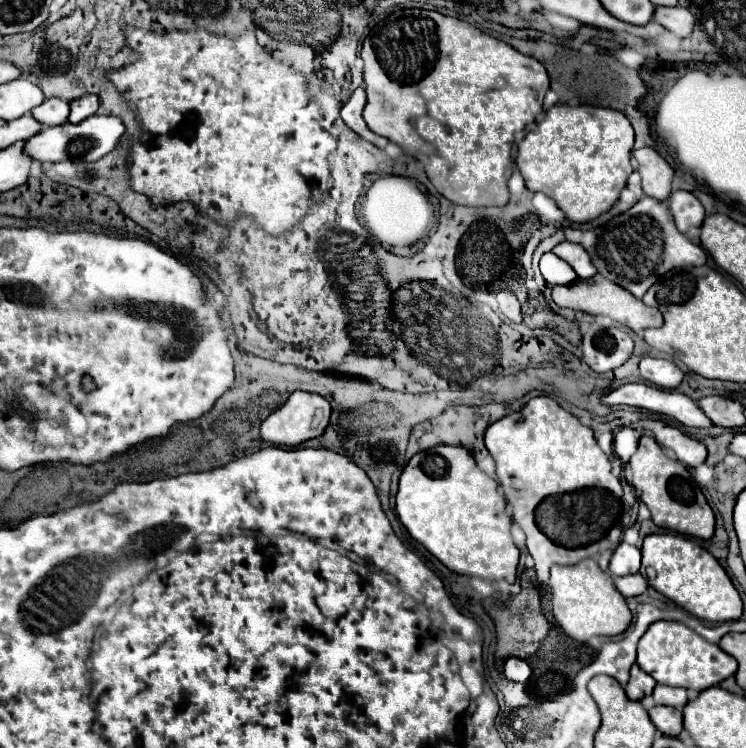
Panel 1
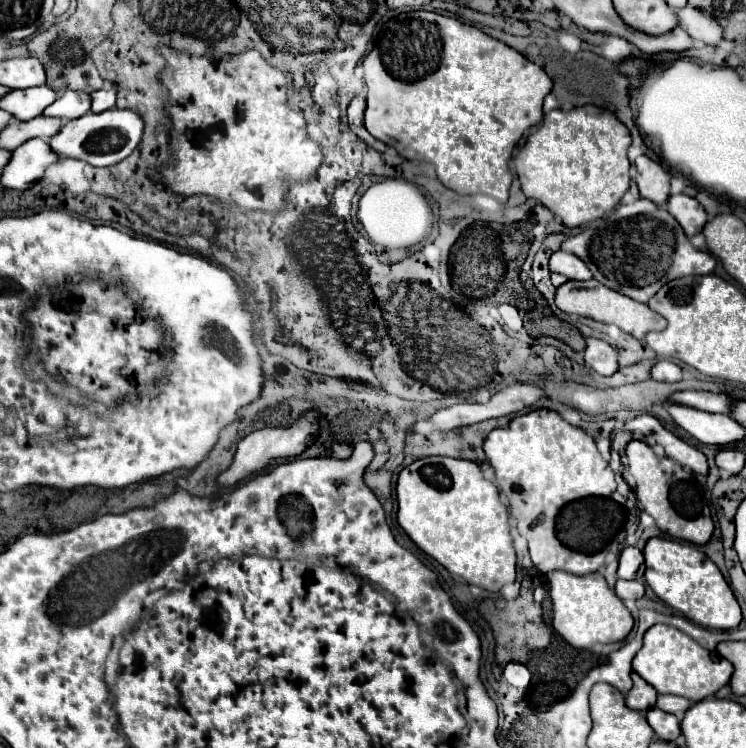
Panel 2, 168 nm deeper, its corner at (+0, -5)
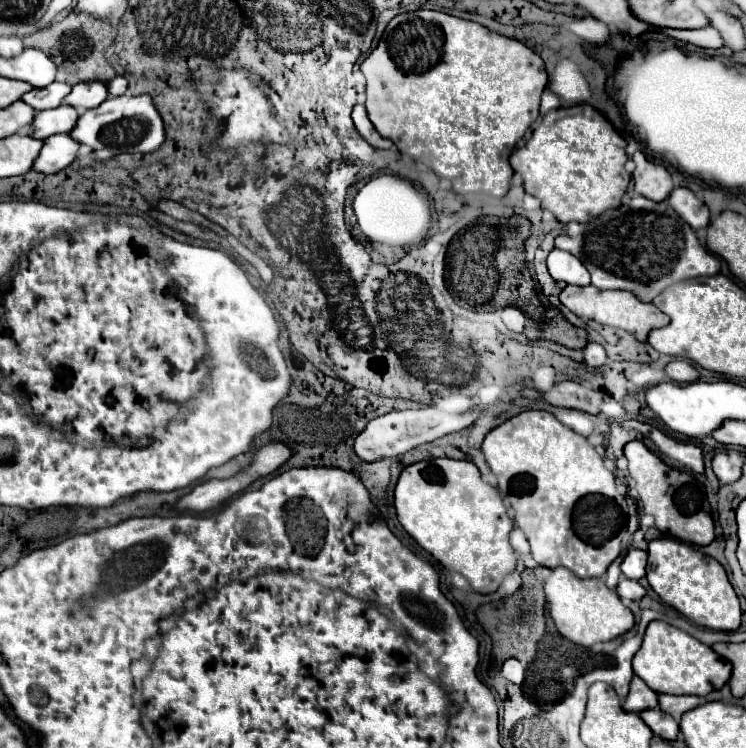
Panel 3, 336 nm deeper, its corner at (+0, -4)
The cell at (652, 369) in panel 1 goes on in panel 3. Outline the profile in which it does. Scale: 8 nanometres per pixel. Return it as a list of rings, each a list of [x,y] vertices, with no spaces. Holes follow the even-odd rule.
[[[670,361],[666,365],[666,375],[678,383],[692,383],[698,379],[698,371],[688,361]]]

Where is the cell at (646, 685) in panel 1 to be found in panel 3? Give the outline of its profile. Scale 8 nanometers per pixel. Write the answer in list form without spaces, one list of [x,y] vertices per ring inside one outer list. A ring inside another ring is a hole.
[[[634,677],[630,683],[630,693],[624,699],[624,709],[640,713],[644,709],[654,709],[654,707],[658,707],[658,695],[640,677]]]

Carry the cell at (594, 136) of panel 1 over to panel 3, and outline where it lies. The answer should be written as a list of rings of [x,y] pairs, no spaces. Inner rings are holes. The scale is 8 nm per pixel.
[[[592,105],[560,107],[546,113],[524,147],[510,155],[510,165],[524,179],[526,193],[540,199],[560,223],[588,223],[606,209],[616,209],[630,183],[624,169],[626,141]]]

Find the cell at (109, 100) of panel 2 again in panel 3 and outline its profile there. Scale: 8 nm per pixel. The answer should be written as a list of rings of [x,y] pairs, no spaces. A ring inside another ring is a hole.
[[[114,77],[110,83],[108,83],[108,93],[114,95],[114,97],[120,97],[126,93],[126,85],[128,81],[124,77]]]

